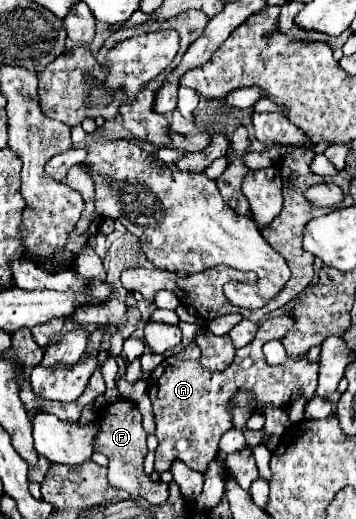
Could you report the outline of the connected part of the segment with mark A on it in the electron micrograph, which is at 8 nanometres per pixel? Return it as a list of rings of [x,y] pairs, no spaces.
[[[290,315],[270,317],[260,323],[254,341],[236,351],[234,363],[226,371],[208,371],[200,365],[200,349],[192,343],[186,351],[166,357],[148,379],[148,395],[154,409],[156,421],[156,461],[154,469],[158,473],[170,469],[174,459],[184,461],[190,469],[204,473],[212,457],[218,453],[220,435],[232,429],[232,417],[228,413],[228,401],[238,389],[250,389],[256,395],[256,409],[264,403],[272,403],[274,407],[288,407],[296,395],[304,393],[306,399],[312,399],[312,393],[318,385],[318,363],[308,363],[306,357],[294,361],[288,359],[280,367],[270,367],[264,359],[262,345],[270,339],[284,337],[292,327]]]

